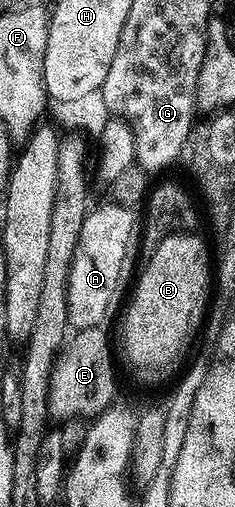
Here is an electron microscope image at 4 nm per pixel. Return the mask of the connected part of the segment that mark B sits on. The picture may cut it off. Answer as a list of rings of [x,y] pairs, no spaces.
[[[177,233],[164,238],[147,256],[148,264],[132,291],[132,300],[123,304],[118,355],[124,358],[133,377],[144,383],[160,383],[177,374],[176,366],[183,361],[196,335],[196,326],[204,319],[204,310],[208,307],[208,287],[210,291],[210,259],[208,263],[208,247],[198,236],[196,233]]]

